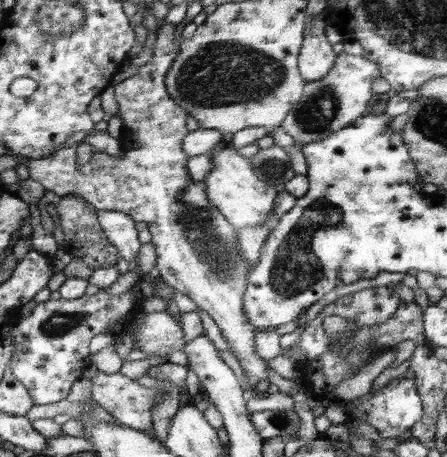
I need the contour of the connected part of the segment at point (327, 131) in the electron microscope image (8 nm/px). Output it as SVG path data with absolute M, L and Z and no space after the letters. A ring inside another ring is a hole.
M345 51L337 54L334 67L320 80L307 82L302 98L295 109L287 114L282 130L291 136L295 143L303 146L324 140L336 131L347 128L362 117L372 98L374 81L381 76L379 64L363 54L354 56Z

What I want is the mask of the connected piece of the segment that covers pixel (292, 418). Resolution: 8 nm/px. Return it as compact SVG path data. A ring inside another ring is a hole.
M293 408L286 412L253 412L251 414L252 424L260 436L266 440L274 437L287 439L293 436L300 427L300 418Z

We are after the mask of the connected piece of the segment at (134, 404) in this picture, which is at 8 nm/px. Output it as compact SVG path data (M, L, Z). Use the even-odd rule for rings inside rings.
M99 372L91 382L91 398L124 426L142 431L154 423L154 390L120 372Z

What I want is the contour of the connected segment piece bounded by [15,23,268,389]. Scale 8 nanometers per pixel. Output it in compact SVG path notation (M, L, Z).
M164 24L164 32L159 32L154 45L154 55L140 67L138 73L114 85L114 96L118 102L119 111L114 116L122 120L124 131L130 128L132 146L138 150L123 150L120 158L98 152L92 154L87 164L77 165L75 147L64 146L52 153L46 159L33 160L24 155L15 156L30 169L30 178L38 181L46 191L53 192L57 198L76 195L86 203L92 204L97 210L113 210L124 212L135 222L146 222L152 235L151 244L156 247L157 272L168 287L189 296L204 312L207 312L215 323L222 329L222 336L229 344L231 352L239 360L250 388L255 389L259 380L268 380L267 362L255 349L257 326L249 323L243 304L243 296L249 283L248 264L244 262L240 248L239 236L235 226L216 208L208 196L204 181L194 182L188 174L187 152L183 149L184 137L188 136L186 120L189 113L184 110L167 91L166 76L173 60L180 52L178 43L174 43L176 24Z

